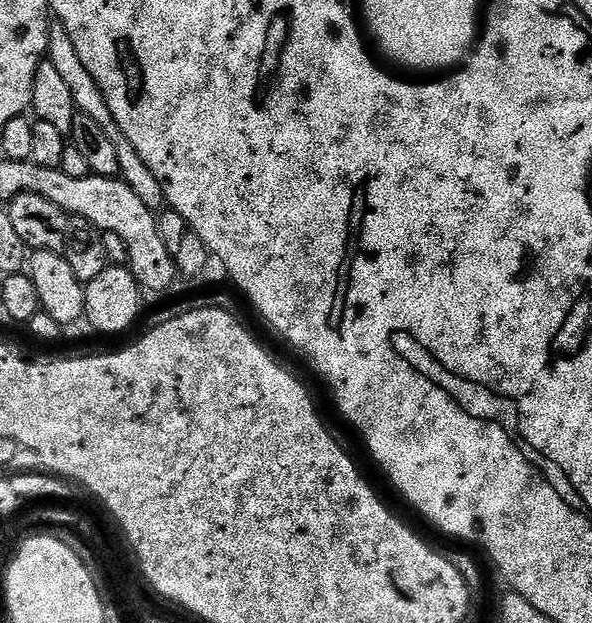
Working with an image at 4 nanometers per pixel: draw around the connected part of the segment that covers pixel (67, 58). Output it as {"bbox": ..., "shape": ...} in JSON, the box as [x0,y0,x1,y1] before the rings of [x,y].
{"bbox":[46,22,164,214],"shape":[[[58,22],[51,24],[51,33],[47,39],[46,59],[53,62],[53,67],[57,69],[57,74],[61,74],[61,79],[69,86],[77,112],[93,118],[98,126],[101,126],[109,141],[113,142],[113,147],[117,154],[117,162],[119,163],[118,175],[121,179],[131,187],[133,194],[137,194],[137,198],[141,198],[141,202],[145,202],[145,206],[150,212],[158,214],[164,211],[163,184],[157,182],[157,178],[153,178],[153,170],[149,170],[149,166],[145,166],[145,162],[141,162],[141,154],[137,154],[137,150],[133,150],[129,138],[125,138],[125,134],[121,134],[113,114],[109,114],[109,106],[101,94],[97,82],[93,82],[93,76],[89,74],[89,70],[85,70],[85,66],[81,63],[81,58],[77,58],[77,50],[73,50],[73,38],[69,38],[69,34],[63,29],[63,25]]]}

